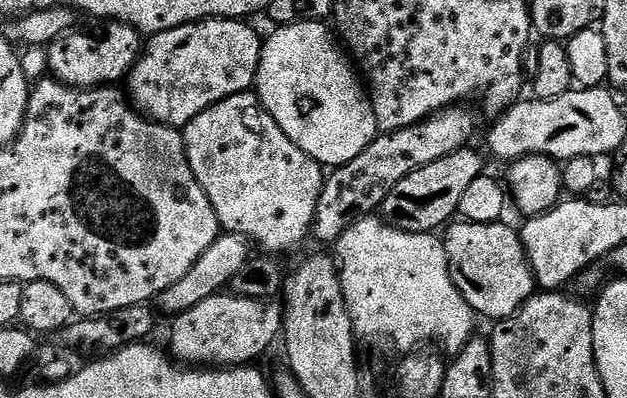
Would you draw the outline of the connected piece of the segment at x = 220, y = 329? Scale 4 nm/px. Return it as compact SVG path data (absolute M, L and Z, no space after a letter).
M224 292L201 300L197 308L174 315L170 357L191 368L226 368L254 363L283 333L283 307L278 301L262 302Z

